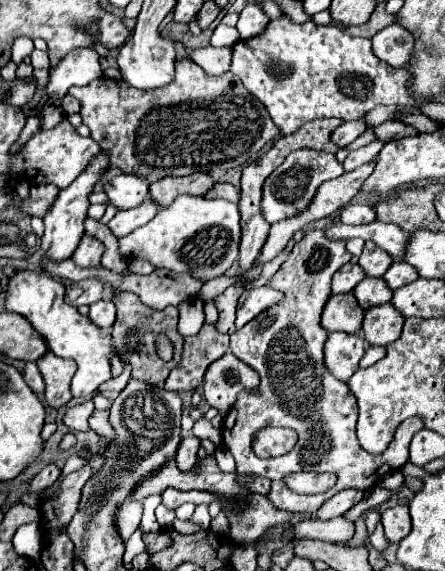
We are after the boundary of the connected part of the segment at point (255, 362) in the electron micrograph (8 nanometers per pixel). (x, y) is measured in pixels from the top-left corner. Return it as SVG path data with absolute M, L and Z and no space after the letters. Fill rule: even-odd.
M309 230L305 238L295 244L287 262L283 262L271 278L271 286L283 290L285 304L267 308L267 312L261 312L231 334L229 350L259 374L261 394L239 396L225 418L223 444L233 454L239 474L267 476L273 480L267 498L281 510L317 512L325 500L345 488L357 488L361 492L369 490L385 474L409 462L409 444L415 432L423 428L421 418L407 418L399 424L395 438L385 452L365 452L357 440L358 407L355 396L347 384L333 378L323 364L323 342L327 340L327 332L321 328L319 318L331 296L331 276L349 260L351 254L345 248L345 240L331 240L323 230ZM263 426L293 428L299 432L299 442L283 456L257 458L249 448L249 438ZM289 472L335 472L339 480L325 494L301 496L281 484L281 478Z

